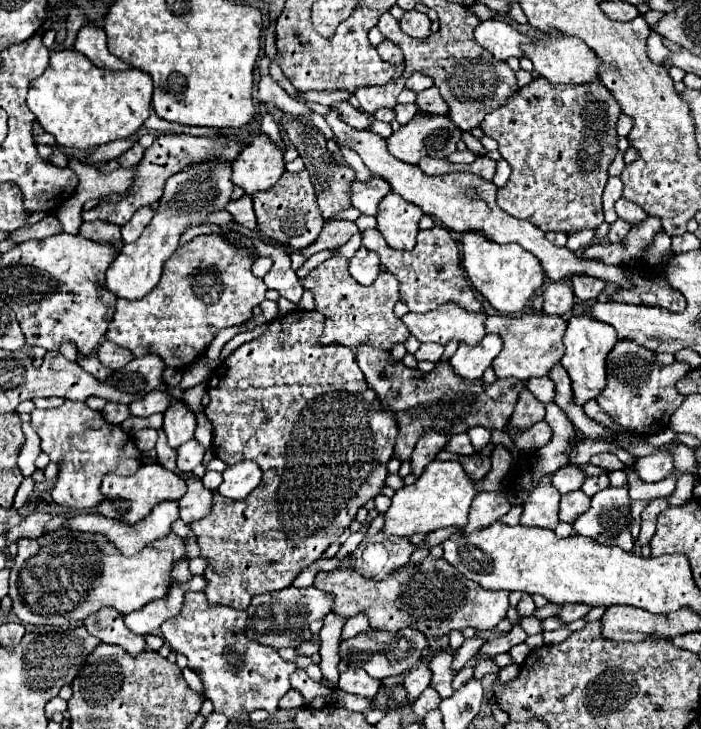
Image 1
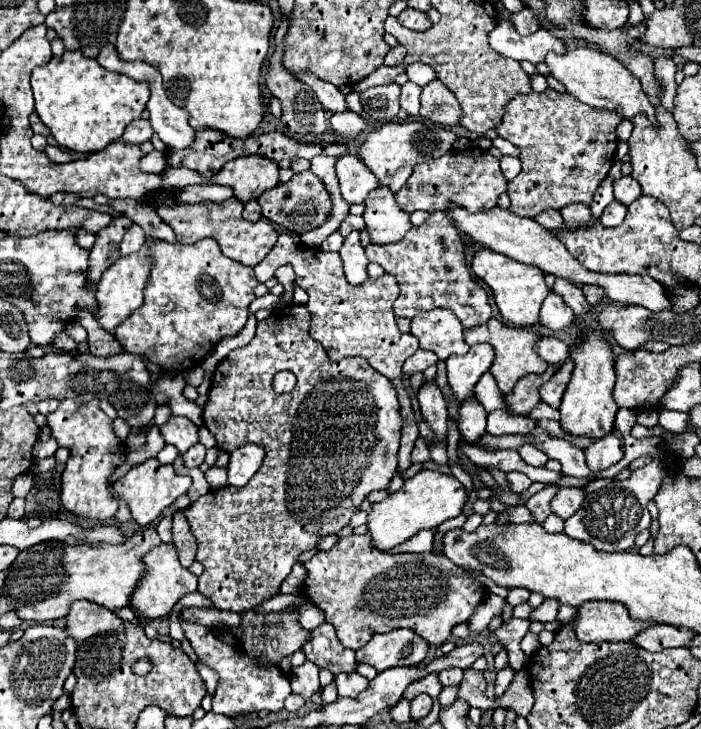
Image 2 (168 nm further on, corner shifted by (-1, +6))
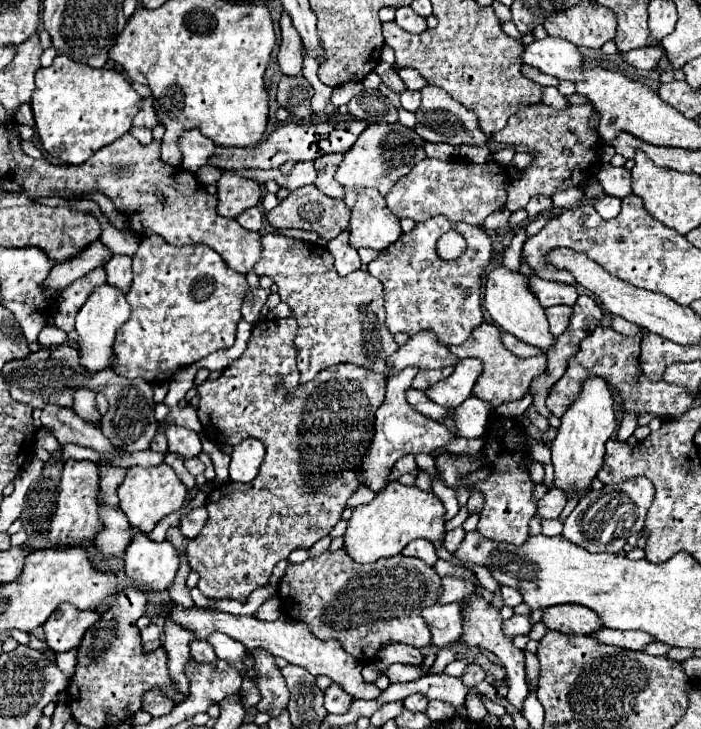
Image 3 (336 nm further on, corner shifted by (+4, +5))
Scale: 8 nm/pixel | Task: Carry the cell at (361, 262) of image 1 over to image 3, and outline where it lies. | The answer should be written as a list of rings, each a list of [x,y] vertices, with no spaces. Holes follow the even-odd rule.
[[[341,233],[339,237],[331,239],[327,243],[327,249],[331,251],[333,259],[335,259],[335,271],[339,275],[349,275],[351,271],[357,271],[361,267],[361,259],[357,255],[357,251],[349,245],[349,233]]]

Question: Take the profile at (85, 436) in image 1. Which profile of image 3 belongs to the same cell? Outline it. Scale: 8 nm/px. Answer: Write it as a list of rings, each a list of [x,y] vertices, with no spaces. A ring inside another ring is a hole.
[[[65,461],[61,485],[59,485],[59,501],[49,527],[49,543],[51,547],[77,547],[87,541],[93,541],[97,531],[101,529],[101,521],[97,515],[97,489],[99,489],[99,469],[91,461]]]

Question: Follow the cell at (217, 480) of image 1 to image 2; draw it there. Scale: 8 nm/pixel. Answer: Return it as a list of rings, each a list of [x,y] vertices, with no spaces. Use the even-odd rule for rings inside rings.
[[[211,467],[205,473],[205,478],[212,489],[220,489],[227,485],[227,470],[219,467]]]

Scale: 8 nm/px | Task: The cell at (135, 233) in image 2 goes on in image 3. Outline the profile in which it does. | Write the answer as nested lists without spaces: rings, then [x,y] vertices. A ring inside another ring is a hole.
[[[113,255],[111,261],[105,265],[105,273],[107,273],[107,283],[111,287],[117,287],[123,293],[127,293],[133,281],[131,259],[127,255]]]

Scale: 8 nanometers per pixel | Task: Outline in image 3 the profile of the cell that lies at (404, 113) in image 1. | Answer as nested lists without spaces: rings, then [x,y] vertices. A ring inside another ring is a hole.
[[[405,91],[403,95],[401,95],[401,107],[405,109],[405,111],[417,111],[419,109],[419,105],[421,105],[421,93],[419,91]]]

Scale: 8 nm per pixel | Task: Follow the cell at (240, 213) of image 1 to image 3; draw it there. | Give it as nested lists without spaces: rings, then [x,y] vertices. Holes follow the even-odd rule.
[[[251,207],[251,209],[243,211],[243,213],[237,217],[237,223],[239,223],[243,229],[259,231],[259,229],[261,229],[261,223],[263,223],[263,211],[261,211],[259,207]]]

